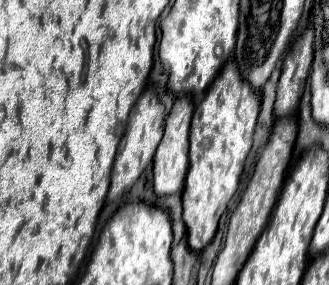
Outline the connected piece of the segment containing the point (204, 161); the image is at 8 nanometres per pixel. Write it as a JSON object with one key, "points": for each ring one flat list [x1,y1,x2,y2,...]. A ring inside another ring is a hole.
{"points":[[229,60,195,112,191,128,189,174,183,190,183,220,187,226,187,242,195,252,201,252,213,240,219,218,239,188,243,164,253,146,259,106,261,100,257,92,251,88,251,84,247,84,247,80,243,80,237,64]]}

